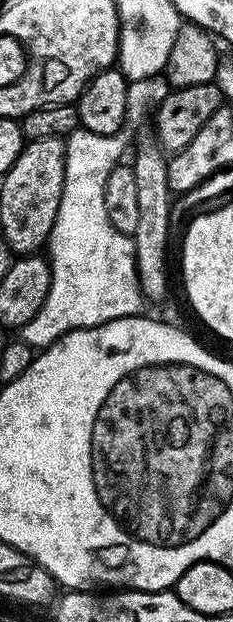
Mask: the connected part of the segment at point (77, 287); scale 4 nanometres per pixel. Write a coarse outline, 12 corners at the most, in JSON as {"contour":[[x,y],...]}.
{"contour":[[126,135],[65,137],[35,350],[143,311],[134,241],[104,206]]}

